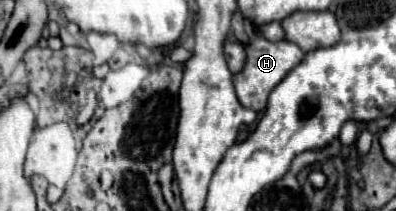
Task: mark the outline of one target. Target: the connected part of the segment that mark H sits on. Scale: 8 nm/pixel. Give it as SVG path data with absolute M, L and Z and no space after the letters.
M246 19L246 33L250 35L250 45L246 45L246 65L244 69L234 75L234 87L236 87L236 93L238 93L238 99L244 107L248 109L254 109L254 111L264 111L266 109L266 101L268 101L268 95L270 91L288 75L288 71L292 71L304 57L304 51L290 43L290 41L268 41L264 37L260 37L252 25L252 21Z

